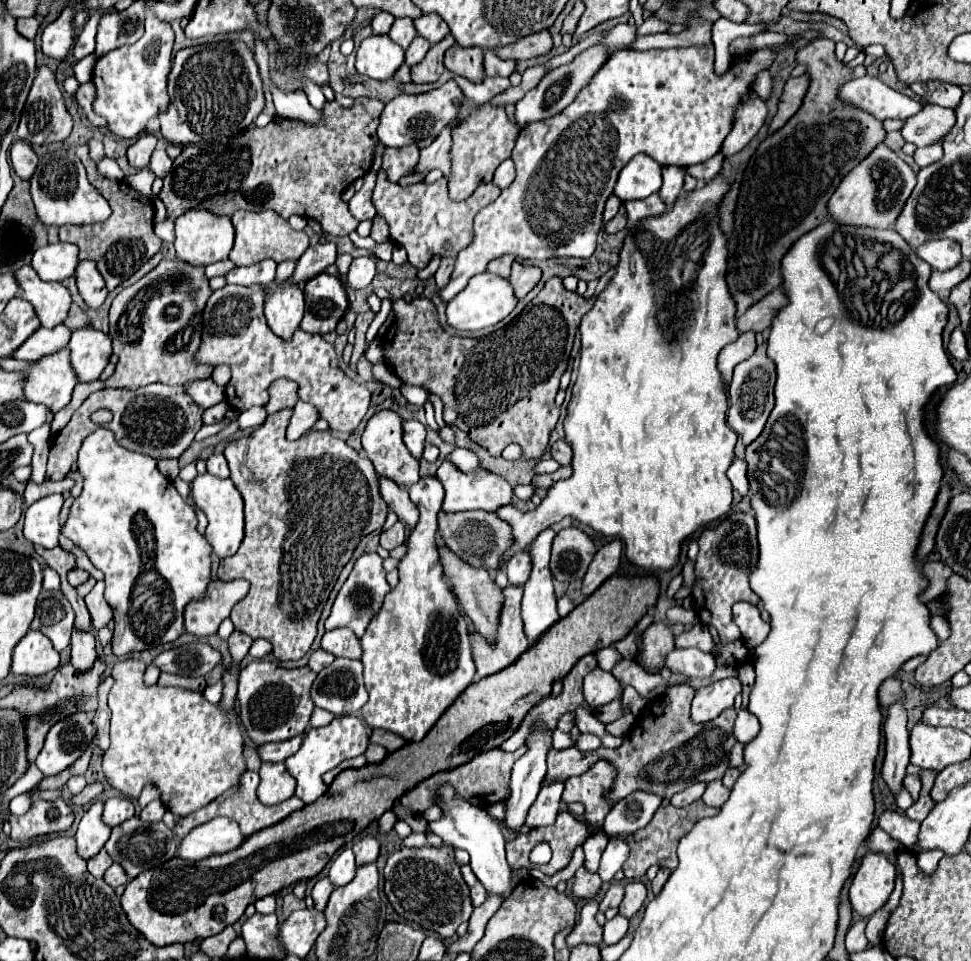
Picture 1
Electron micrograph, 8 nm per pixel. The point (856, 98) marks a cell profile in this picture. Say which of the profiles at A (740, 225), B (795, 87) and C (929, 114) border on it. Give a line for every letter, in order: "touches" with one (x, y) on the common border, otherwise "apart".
A: touches (853, 106)
B: apart
C: touches (915, 114)

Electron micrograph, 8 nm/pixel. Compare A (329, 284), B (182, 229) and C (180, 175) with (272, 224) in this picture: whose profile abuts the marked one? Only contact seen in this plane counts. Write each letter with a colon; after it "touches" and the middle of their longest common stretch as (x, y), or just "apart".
A: apart
B: touches (234, 236)
C: touches (260, 210)

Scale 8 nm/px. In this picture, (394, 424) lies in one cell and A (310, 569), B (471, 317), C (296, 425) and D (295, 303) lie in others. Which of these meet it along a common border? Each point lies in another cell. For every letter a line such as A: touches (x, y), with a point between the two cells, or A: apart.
A: touches (372, 464)
B: apart
C: apart
D: apart

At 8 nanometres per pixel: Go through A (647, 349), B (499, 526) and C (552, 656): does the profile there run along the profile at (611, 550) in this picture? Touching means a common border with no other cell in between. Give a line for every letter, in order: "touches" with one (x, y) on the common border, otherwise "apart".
A: touches (622, 544)
B: apart
C: touches (601, 584)

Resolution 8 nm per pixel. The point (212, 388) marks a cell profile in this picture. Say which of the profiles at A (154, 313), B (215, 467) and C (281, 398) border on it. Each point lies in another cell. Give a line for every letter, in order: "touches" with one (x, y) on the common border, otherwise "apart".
A: touches (195, 379)
B: apart
C: apart

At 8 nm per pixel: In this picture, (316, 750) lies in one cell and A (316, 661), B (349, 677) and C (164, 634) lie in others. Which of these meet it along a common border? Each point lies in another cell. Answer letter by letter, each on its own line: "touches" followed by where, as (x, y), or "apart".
A: apart
B: touches (346, 714)
C: apart

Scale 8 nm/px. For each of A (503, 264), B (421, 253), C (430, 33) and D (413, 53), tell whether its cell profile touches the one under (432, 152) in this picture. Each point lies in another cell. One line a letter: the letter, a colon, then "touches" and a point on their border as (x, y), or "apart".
A: apart
B: touches (410, 183)
C: apart
D: apart

